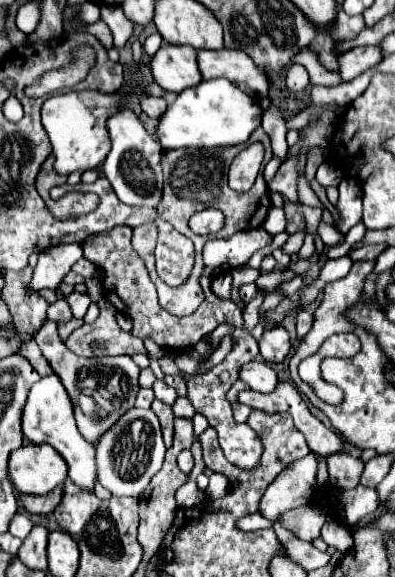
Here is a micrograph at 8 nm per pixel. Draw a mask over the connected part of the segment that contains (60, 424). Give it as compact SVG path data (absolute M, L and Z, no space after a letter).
M57 375L41 377L31 387L27 403L25 403L23 413L21 413L21 429L23 429L23 435L31 443L37 443L37 445L39 443L49 443L65 459L65 463L69 467L69 477L73 479L73 483L77 483L83 489L93 489L93 481L97 477L95 447L91 443L87 443L81 437L81 433L77 431L71 399L69 399L63 383L59 383Z

